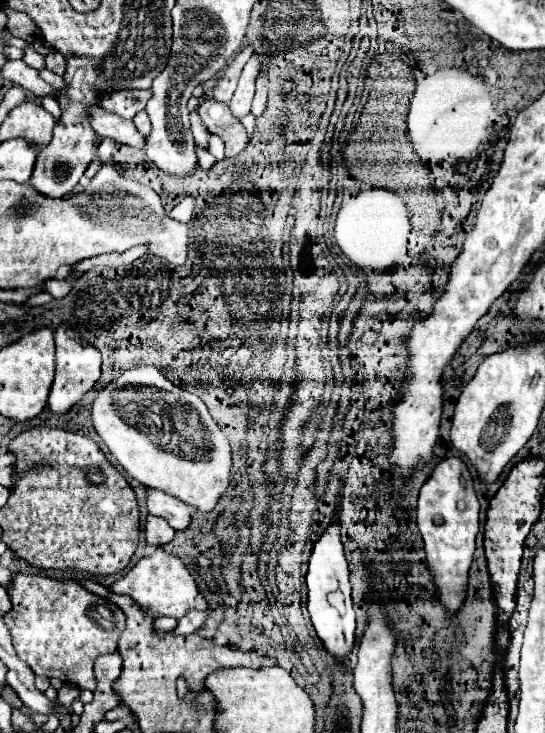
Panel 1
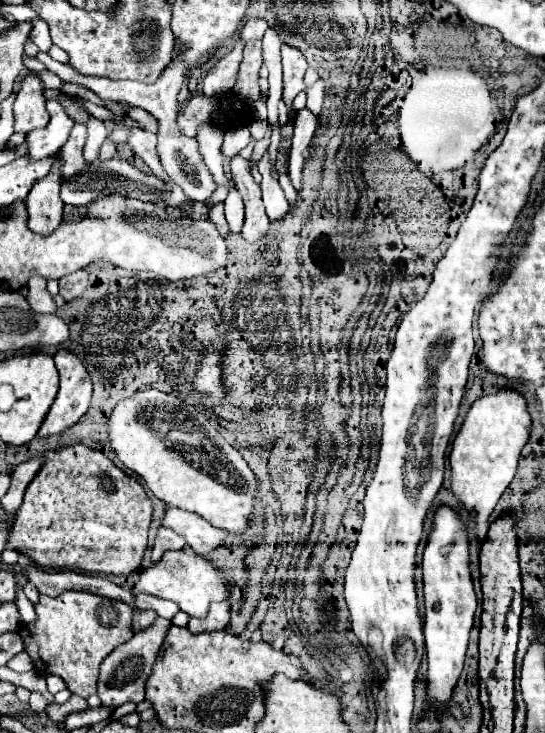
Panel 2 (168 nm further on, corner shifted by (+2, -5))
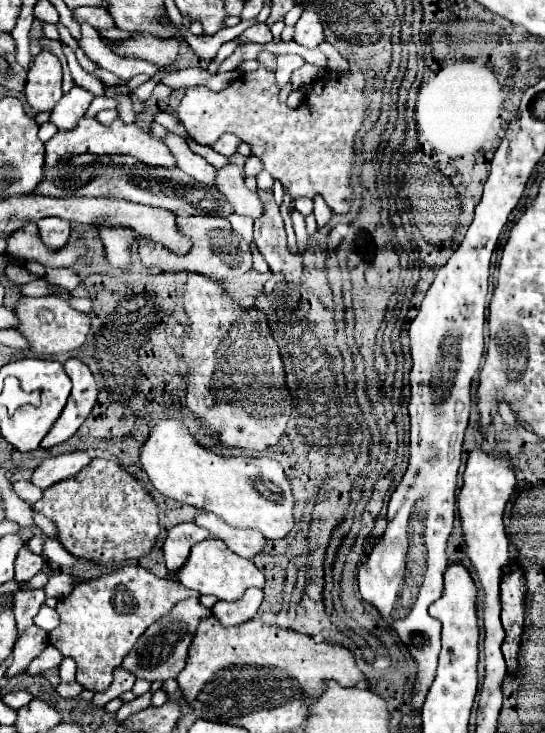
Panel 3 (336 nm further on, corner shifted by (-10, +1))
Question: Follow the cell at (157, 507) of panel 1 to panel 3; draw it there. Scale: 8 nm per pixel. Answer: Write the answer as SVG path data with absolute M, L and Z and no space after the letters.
M202 512L200 516L194 518L194 524L210 530L212 538L222 540L232 552L236 552L236 554L240 554L244 558L252 558L264 546L264 536L258 530L230 528L226 522L216 518L212 512Z

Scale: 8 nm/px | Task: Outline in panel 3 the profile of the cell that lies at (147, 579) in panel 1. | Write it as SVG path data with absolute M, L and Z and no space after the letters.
M206 538L198 544L194 544L186 564L180 566L180 570L176 570L172 574L172 578L176 582L180 582L182 586L196 590L198 594L210 594L210 596L216 596L218 600L226 600L226 602L240 598L246 588L264 586L264 574L248 558L240 558L238 554L230 552L228 548L224 548L224 542L220 542L216 538Z

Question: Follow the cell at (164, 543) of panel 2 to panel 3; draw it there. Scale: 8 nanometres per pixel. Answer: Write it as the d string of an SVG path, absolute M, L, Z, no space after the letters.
M182 522L178 526L174 526L168 532L168 538L164 542L164 560L166 560L166 568L168 570L178 570L184 564L184 558L188 558L188 550L208 538L208 530L194 526L190 522Z

